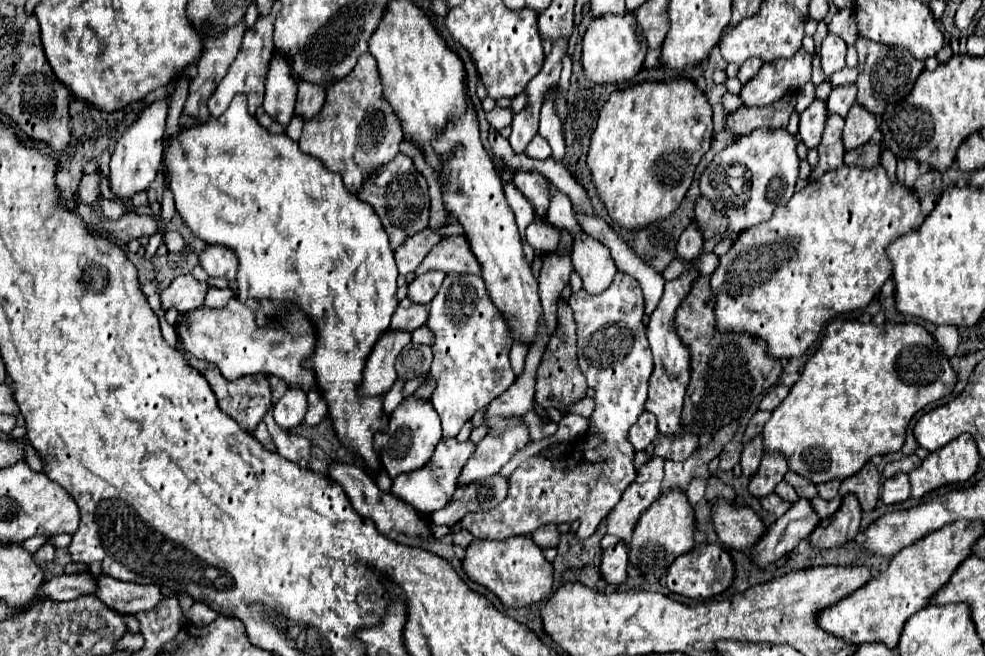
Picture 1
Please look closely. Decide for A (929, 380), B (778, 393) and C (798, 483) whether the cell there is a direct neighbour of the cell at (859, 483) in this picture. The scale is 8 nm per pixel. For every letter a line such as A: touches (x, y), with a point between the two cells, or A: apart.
A: touches (856, 472)
B: apart
C: apart

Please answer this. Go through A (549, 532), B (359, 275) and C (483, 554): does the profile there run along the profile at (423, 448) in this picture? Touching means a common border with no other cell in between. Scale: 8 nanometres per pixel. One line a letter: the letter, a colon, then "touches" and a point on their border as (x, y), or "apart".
A: apart
B: touches (373, 445)
C: apart

